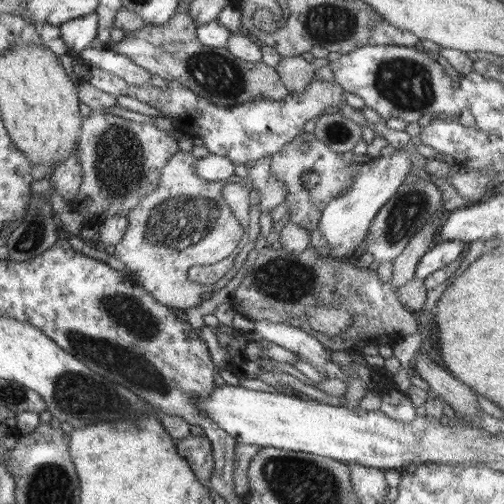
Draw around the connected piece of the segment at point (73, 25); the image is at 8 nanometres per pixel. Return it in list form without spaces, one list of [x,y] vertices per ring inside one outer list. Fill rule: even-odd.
[[[88,14],[74,20],[67,20],[60,25],[60,34],[71,55],[81,53],[84,48],[90,47],[90,42],[97,38],[98,15]]]

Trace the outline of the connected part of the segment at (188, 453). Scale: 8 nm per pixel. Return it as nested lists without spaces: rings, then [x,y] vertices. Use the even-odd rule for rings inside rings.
[[[190,435],[182,440],[175,441],[175,447],[177,448],[178,454],[181,454],[186,458],[190,469],[194,472],[196,479],[204,486],[210,486],[210,478],[214,476],[214,466],[215,462],[213,459],[213,450],[211,447],[211,442],[204,436]]]

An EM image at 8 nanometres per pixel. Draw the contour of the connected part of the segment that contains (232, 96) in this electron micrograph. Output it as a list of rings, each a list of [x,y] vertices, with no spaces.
[[[174,13],[166,24],[146,24],[134,32],[125,33],[119,42],[110,40],[107,48],[127,56],[150,74],[157,74],[168,82],[178,81],[218,106],[234,107],[260,98],[286,100],[290,92],[274,67],[262,60],[250,63],[236,58],[226,47],[206,46],[198,40],[197,25],[190,13]]]

